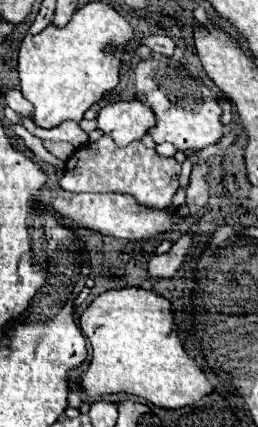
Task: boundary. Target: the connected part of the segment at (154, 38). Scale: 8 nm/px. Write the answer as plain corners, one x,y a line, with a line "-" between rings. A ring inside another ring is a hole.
149,35
149,37
143,37
141,43
147,45
151,51
163,53
167,57
171,57
173,55
173,49
175,49
175,43
169,37
165,37
165,35

